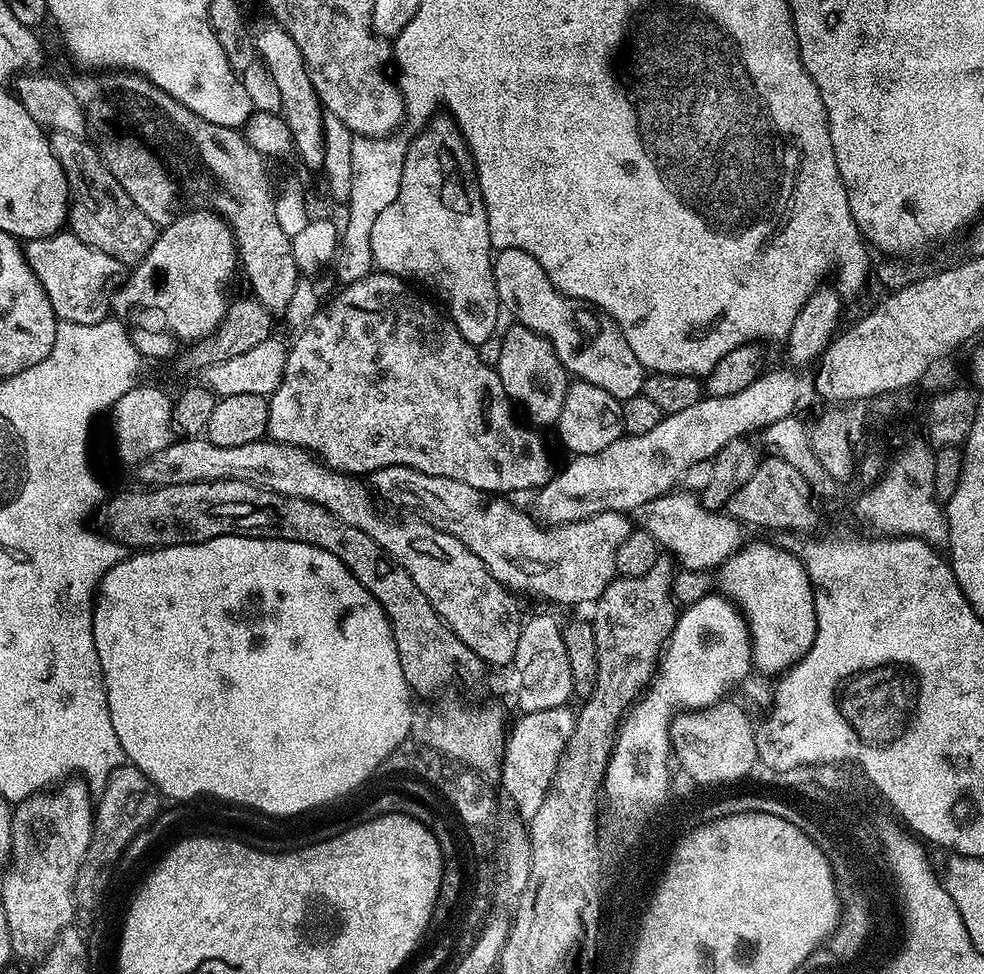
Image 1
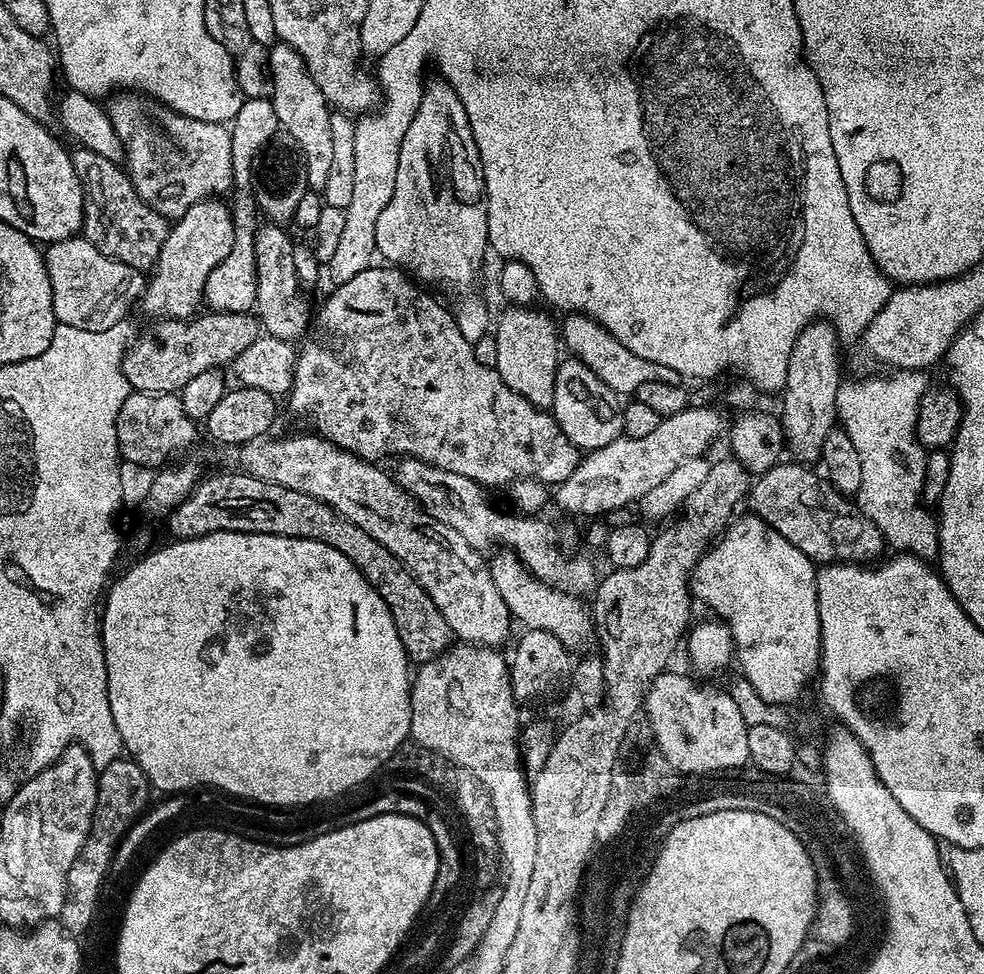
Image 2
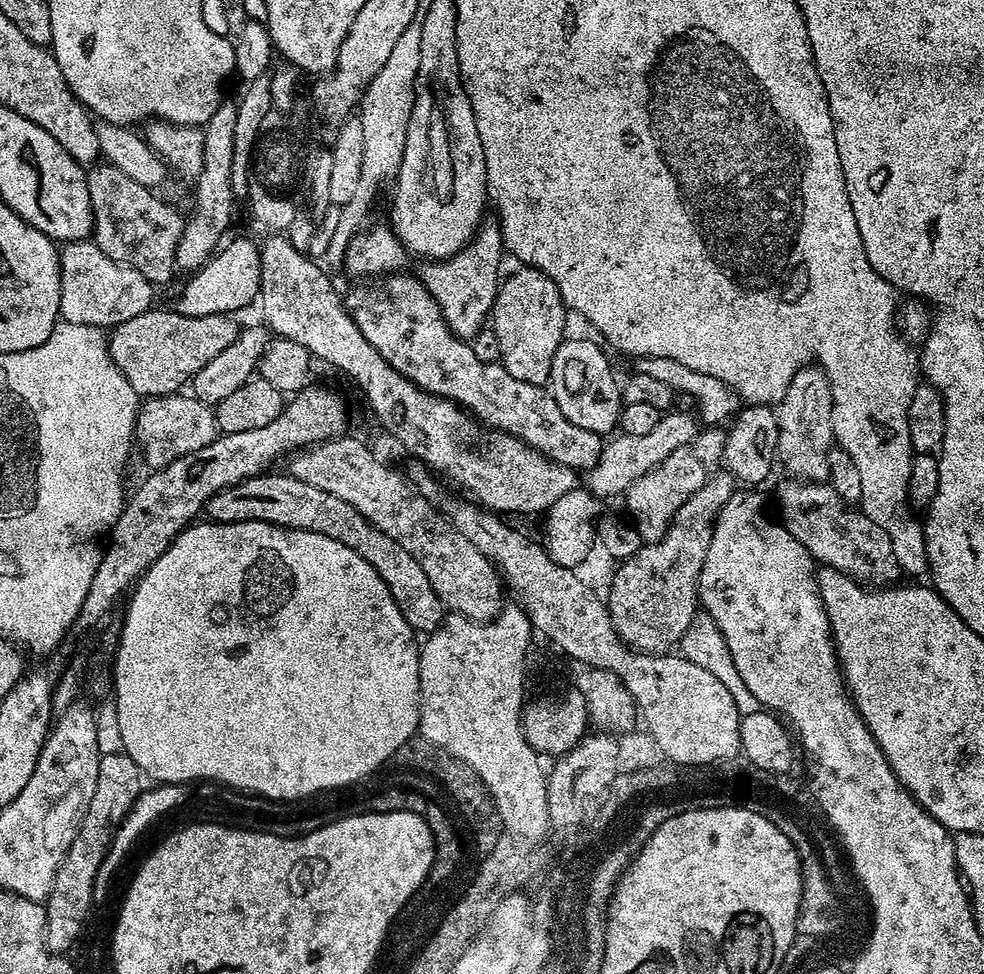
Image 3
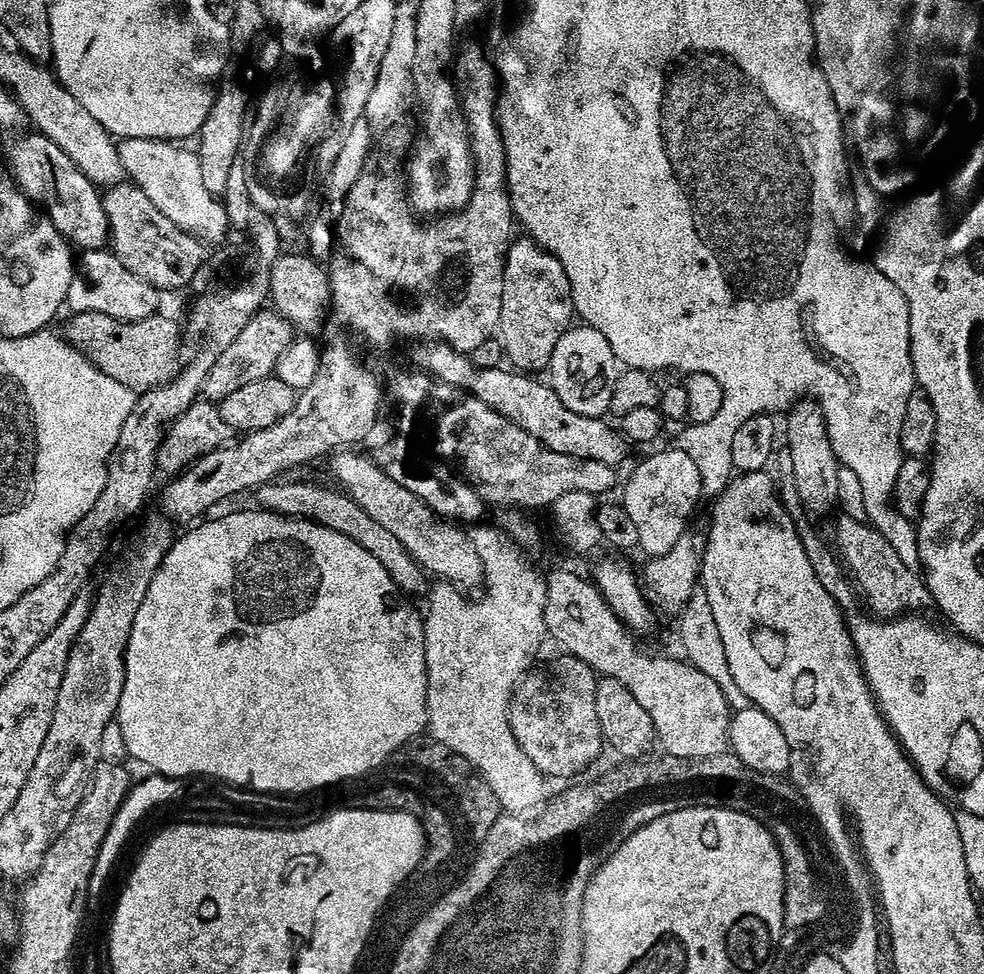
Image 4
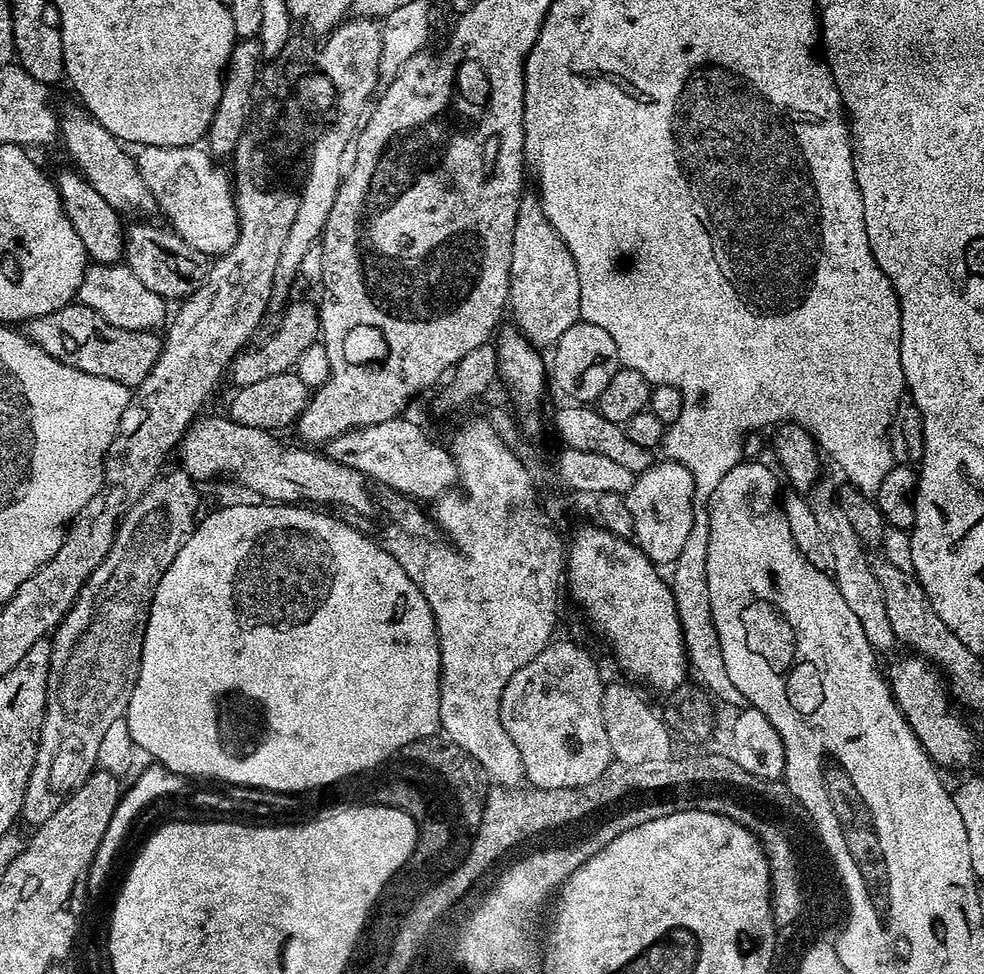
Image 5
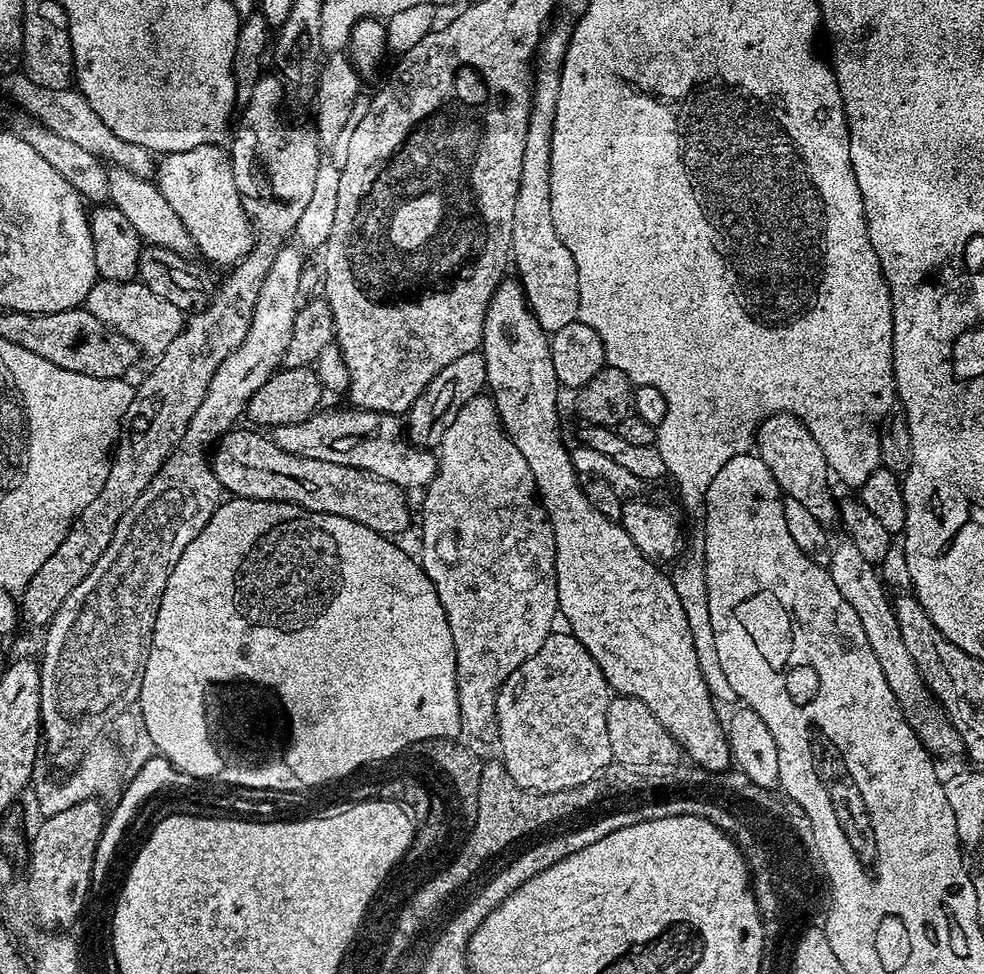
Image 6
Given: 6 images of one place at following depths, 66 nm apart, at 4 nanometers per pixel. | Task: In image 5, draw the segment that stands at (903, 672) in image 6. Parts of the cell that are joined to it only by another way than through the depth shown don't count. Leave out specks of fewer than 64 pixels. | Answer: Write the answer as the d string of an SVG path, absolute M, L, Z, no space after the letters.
M821 479L813 487L810 493L810 503L814 518L818 521L822 534L830 538L830 551L834 554L834 570L830 573L838 586L838 594L842 594L846 606L854 610L854 615L858 617L858 622L862 622L862 631L870 642L870 646L875 648L877 653L884 654L892 647L897 647L898 641L894 634L894 626L890 626L890 617L886 614L886 602L882 598L882 586L878 586L872 562L868 562L865 545L850 526L849 519L842 512L842 506L837 504L837 489L830 481Z

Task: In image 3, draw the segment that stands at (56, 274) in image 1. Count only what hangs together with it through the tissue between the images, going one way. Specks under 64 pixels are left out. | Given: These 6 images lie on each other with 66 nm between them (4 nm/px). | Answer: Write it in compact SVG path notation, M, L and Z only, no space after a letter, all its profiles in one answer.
M91 239L73 240L59 249L60 314L72 324L88 324L101 330L111 329L153 307L154 285L138 270L114 262Z

